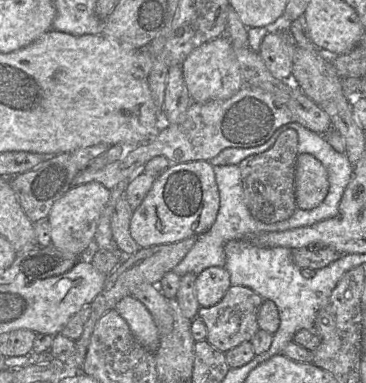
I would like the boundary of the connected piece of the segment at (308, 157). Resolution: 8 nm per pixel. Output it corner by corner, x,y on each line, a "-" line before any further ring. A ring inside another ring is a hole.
300,154
296,159
295,197
302,210
318,207
329,192
328,173
323,164
311,154

